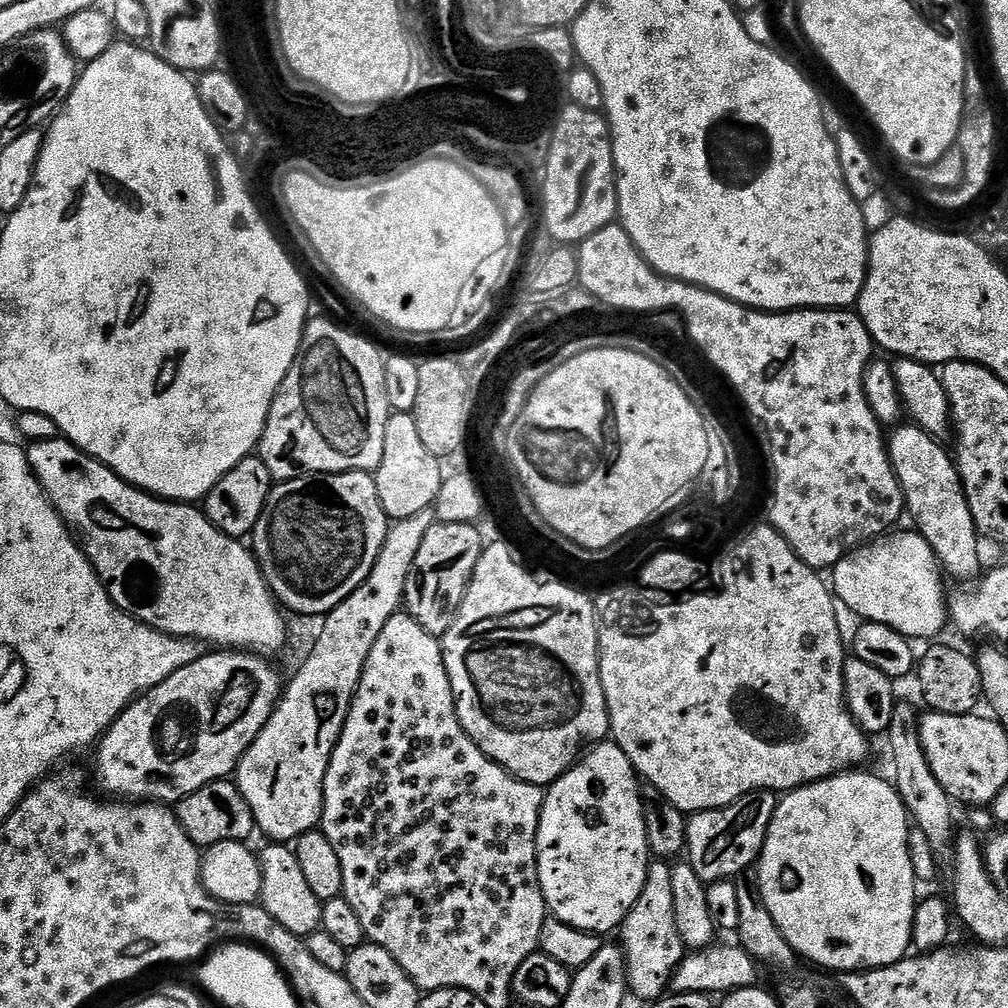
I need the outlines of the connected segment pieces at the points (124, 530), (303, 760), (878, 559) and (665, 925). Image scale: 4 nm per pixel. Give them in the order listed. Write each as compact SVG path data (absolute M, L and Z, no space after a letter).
M63 438L54 440L35 441L27 449L28 461L32 467L32 473L38 478L38 482L43 486L44 493L48 500L60 513L65 524L74 533L79 546L84 552L84 557L91 562L92 568L100 576L104 587L108 590L108 597L113 600L120 609L136 620L141 620L143 624L148 624L152 628L164 633L165 636L179 636L186 640L203 642L208 646L215 646L220 650L243 650L245 652L255 652L265 658L272 658L275 652L280 652L284 648L284 643L288 640L288 628L284 625L285 613L278 603L268 584L264 580L264 575L260 572L260 563L256 560L251 547L244 548L239 539L228 536L224 532L219 532L208 517L204 515L199 507L188 502L173 502L161 500L160 497L143 492L141 488L135 488L122 479L117 472L110 470L102 462L98 462L93 456L87 456L82 450L78 450L71 442Z
M431 511L414 514L414 518L397 520L388 529L388 537L362 586L350 594L333 612L323 617L320 637L316 645L308 652L304 665L296 672L292 681L287 681L282 695L272 711L272 717L260 731L252 744L244 751L234 773L234 783L239 788L242 798L256 819L256 828L264 831L269 841L295 842L299 836L313 831L320 824L320 816L324 813L324 779L332 752L344 729L344 720L352 705L358 682L362 678L362 670L366 666L366 658L370 658L370 650L374 650L374 642L378 642L378 634L382 634L382 626L395 612L401 611L406 578L410 574L410 566L414 558L418 558L418 546L422 546L422 538L426 538L426 530L434 523Z
M895 532L845 555L830 576L833 593L867 623L888 625L911 640L935 639L948 622L939 560L919 532Z
M652 862L648 866L646 886L626 914L618 929L619 943L624 949L628 991L640 1000L655 1002L669 991L672 975L686 955L682 938L674 918L674 890L670 890L671 867L664 862Z

